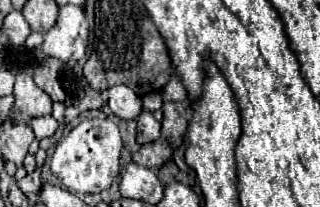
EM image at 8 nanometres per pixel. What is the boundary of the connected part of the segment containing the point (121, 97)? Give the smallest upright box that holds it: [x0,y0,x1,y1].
[108,86,142,120]

